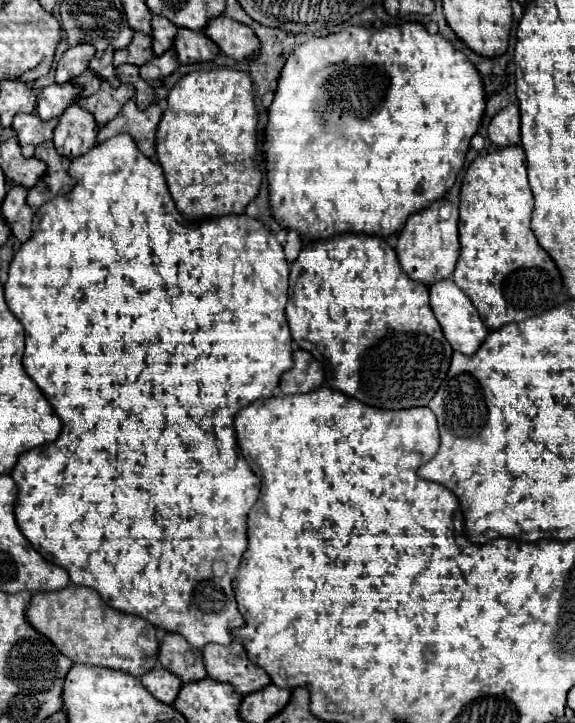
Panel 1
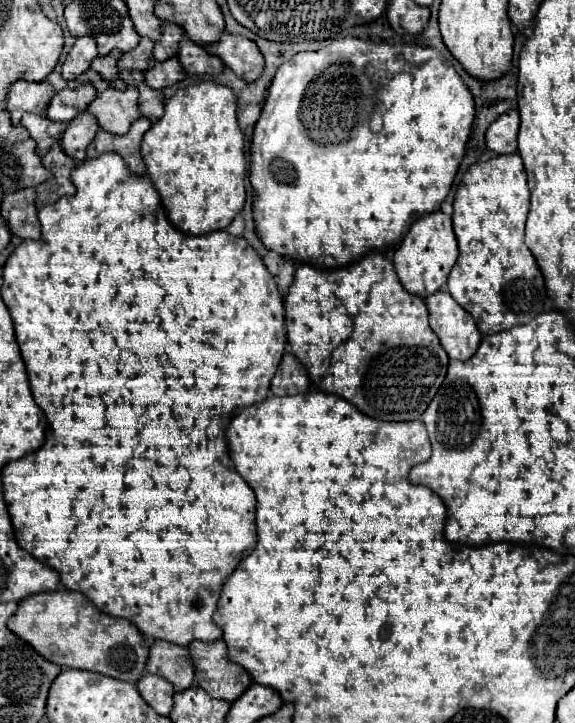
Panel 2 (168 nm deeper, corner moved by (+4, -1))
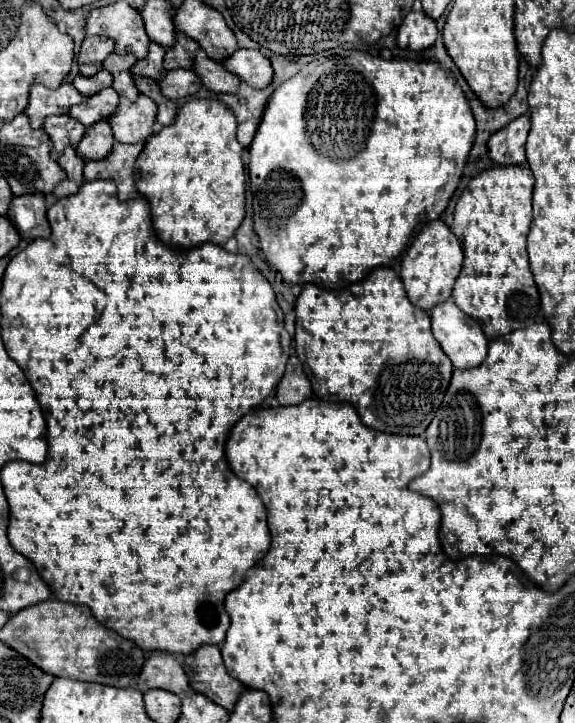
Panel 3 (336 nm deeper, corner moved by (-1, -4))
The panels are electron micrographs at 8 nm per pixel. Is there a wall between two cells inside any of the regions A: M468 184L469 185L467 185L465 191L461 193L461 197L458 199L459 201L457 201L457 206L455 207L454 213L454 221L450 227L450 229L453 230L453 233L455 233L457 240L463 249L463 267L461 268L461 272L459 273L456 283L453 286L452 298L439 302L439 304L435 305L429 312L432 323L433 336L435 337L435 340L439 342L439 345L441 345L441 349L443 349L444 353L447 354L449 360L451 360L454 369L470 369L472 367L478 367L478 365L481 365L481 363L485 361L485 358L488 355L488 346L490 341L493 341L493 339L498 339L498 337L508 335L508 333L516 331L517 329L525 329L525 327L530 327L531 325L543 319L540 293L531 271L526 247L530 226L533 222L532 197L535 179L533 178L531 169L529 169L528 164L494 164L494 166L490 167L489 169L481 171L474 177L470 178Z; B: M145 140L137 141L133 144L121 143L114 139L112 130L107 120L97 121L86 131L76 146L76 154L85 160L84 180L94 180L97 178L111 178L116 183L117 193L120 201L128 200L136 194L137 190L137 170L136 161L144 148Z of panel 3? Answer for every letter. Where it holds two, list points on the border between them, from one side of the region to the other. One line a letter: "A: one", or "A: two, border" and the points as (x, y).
A: two, border (452, 298), (467, 315), (471, 316), (478, 323), (482, 332), (490, 340)
B: two, border (115, 139), (104, 157), (89, 159), (85, 162)

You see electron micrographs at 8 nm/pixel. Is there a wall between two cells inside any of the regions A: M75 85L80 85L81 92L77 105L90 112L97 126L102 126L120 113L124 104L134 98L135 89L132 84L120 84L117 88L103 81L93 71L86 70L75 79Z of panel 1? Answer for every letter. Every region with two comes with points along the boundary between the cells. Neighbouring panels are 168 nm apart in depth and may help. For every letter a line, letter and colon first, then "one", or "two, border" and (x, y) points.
A: two, border (103, 81), (95, 92), (79, 98)

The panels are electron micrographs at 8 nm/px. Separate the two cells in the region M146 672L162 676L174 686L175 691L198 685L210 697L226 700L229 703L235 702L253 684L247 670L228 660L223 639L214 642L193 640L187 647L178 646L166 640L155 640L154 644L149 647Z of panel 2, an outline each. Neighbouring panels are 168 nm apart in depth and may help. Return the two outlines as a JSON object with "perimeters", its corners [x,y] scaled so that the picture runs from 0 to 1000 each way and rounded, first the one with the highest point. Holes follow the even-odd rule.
{"perimeters":[[[[379,884],[372,888],[336,885],[325,896],[337,921],[339,947],[353,952],[365,964],[403,972],[440,946],[430,927],[424,927],[424,924],[414,921],[414,918],[407,918],[397,913],[388,884]]],[[[270,885],[259,895],[254,929],[282,935],[304,956],[339,947],[337,921],[327,896],[289,885]]]]}

